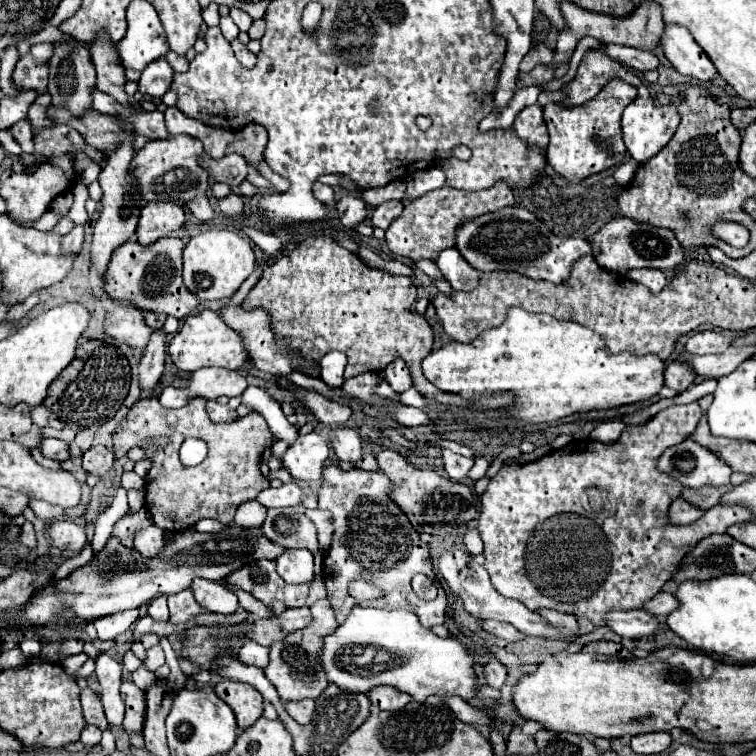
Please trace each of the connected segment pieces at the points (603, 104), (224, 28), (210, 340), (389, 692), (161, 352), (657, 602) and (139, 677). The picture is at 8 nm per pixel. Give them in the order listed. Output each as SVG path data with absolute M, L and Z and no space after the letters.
M613 81L607 83L597 97L583 105L547 103L543 107L545 123L551 137L547 147L547 163L571 183L577 183L593 173L601 173L603 169L621 165L627 153L621 135L621 113L635 95L637 89L633 85L625 81Z
M221 17L219 27L221 27L221 33L223 33L223 37L225 37L227 41L233 41L233 39L237 37L237 33L239 33L237 25L235 25L235 23L233 23L229 17Z
M205 309L197 315L189 315L185 319L183 327L175 333L175 337L169 343L169 355L175 367L185 373L193 373L203 367L223 367L237 371L247 359L247 351L241 343L241 337L231 327L227 327L223 319L211 309Z
M391 685L373 687L371 691L367 691L367 697L369 697L371 705L375 705L383 711L399 711L413 699L409 693L403 693Z
M155 331L145 347L145 355L139 365L139 381L141 389L157 385L157 381L163 375L165 369L165 357L167 357L167 331Z
M661 591L651 601L647 601L643 605L643 609L647 613L651 613L653 617L657 617L657 619L665 619L673 609L677 609L677 599L675 599L675 595Z
M144 666L139 667L132 673L132 680L139 689L146 691L156 680L154 672L147 670Z

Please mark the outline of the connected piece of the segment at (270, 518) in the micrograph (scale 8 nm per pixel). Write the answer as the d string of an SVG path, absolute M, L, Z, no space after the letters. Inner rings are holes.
M285 507L285 509L269 509L267 513L267 519L261 527L261 531L265 531L265 535L269 539L273 539L273 543L279 543L283 547L291 547L291 549L301 549L301 547L307 547L311 549L313 553L319 549L319 541L317 541L317 529L313 525L311 519L307 519L305 515L297 517L297 521L293 523L293 529L291 529L291 535L289 533L279 533L275 529L275 521L285 515L285 517L291 517L293 509L291 507Z

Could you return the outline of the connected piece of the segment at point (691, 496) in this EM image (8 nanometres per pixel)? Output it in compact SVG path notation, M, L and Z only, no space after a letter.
M707 485L707 487L701 487L701 489L685 489L683 499L689 499L689 503L707 511L707 509L715 507L721 501L721 497L731 489L733 489L733 485L725 485L725 487L709 487Z

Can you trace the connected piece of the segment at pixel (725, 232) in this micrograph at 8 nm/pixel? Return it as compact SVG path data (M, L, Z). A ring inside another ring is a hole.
M717 223L713 233L736 248L743 248L749 240L748 230L737 223Z

